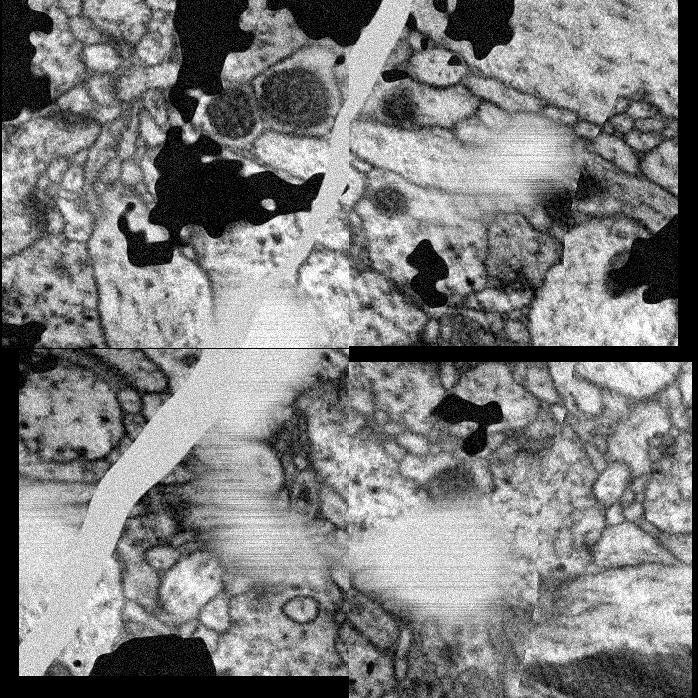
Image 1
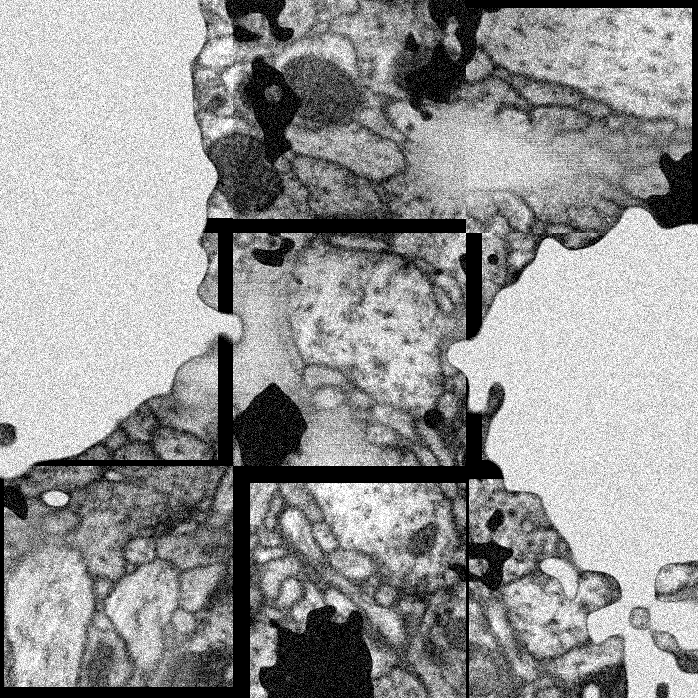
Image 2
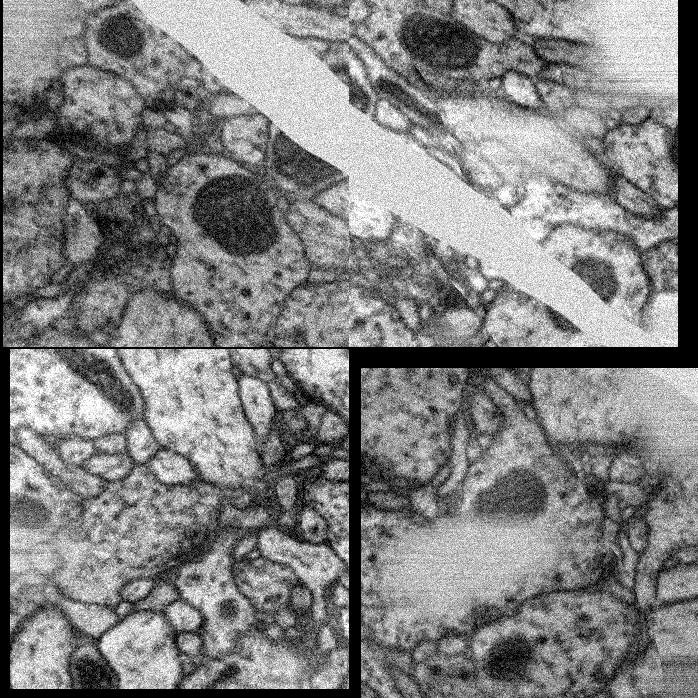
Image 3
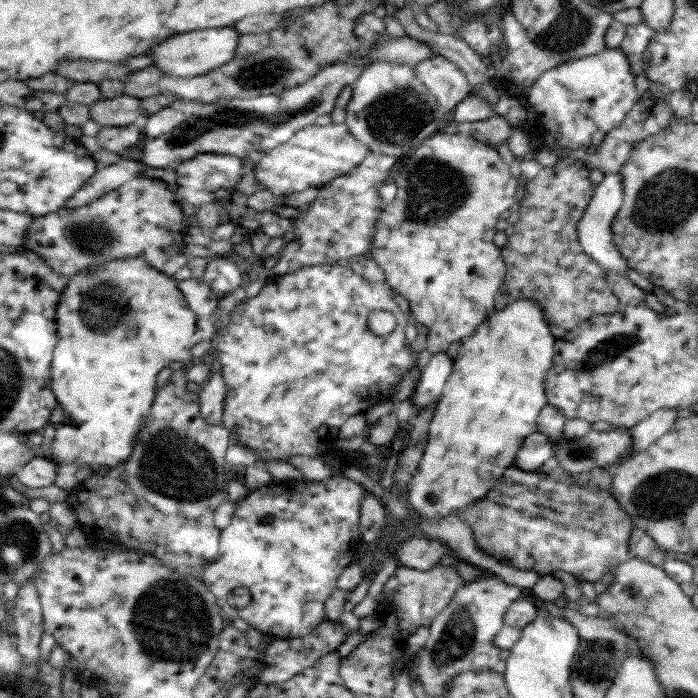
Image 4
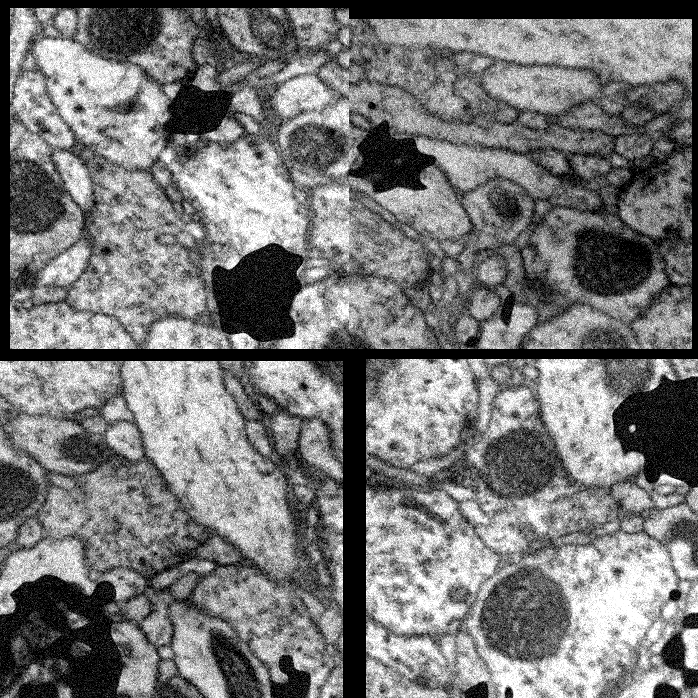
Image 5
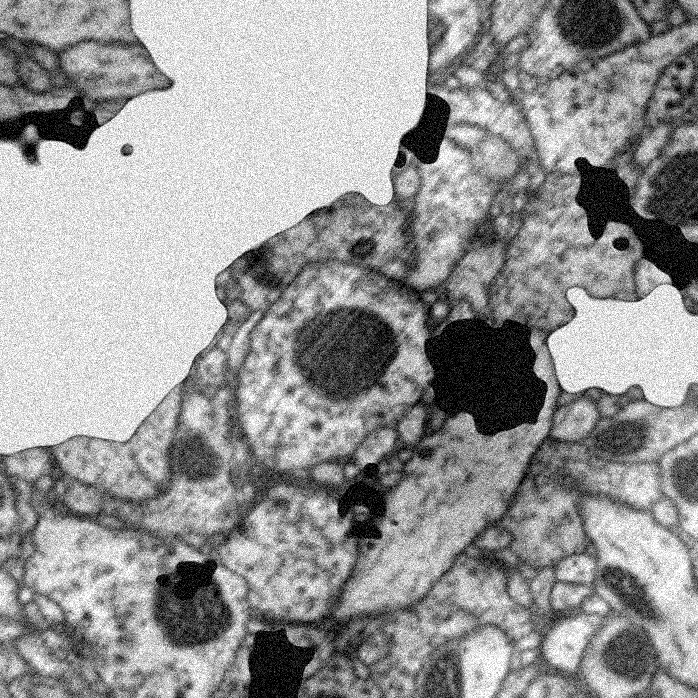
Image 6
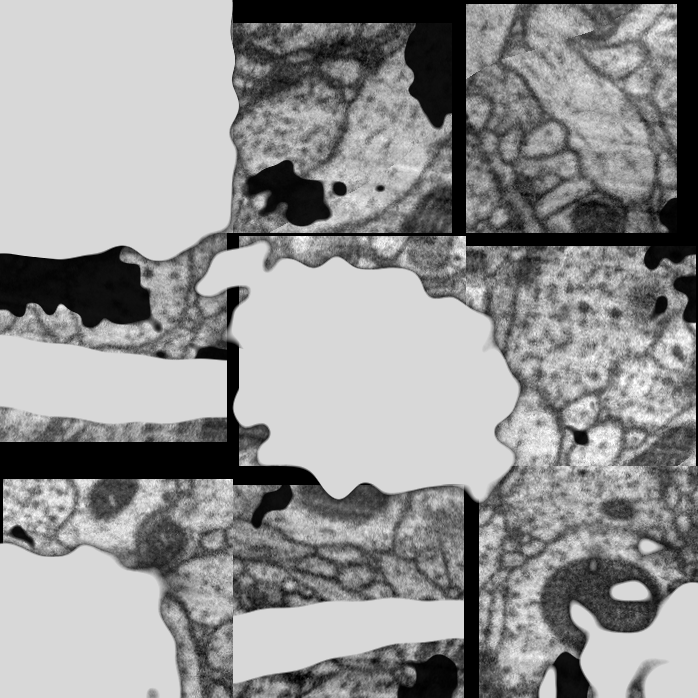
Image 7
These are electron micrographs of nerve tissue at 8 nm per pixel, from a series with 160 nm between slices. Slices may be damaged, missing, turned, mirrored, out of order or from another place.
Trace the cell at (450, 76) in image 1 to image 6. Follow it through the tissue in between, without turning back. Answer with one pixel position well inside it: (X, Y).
(135, 71)

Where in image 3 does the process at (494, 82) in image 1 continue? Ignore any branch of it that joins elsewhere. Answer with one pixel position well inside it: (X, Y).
(559, 51)

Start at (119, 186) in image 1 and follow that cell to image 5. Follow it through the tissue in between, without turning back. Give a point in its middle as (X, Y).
(190, 426)

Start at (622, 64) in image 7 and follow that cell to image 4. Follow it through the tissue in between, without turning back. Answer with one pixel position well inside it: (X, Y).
(548, 520)

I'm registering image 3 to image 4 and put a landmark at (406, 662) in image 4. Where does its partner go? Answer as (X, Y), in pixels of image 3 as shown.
(287, 657)

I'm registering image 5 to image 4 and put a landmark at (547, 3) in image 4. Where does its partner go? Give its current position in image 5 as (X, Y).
(176, 25)

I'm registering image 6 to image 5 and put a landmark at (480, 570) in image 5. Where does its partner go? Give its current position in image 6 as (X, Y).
(233, 560)

